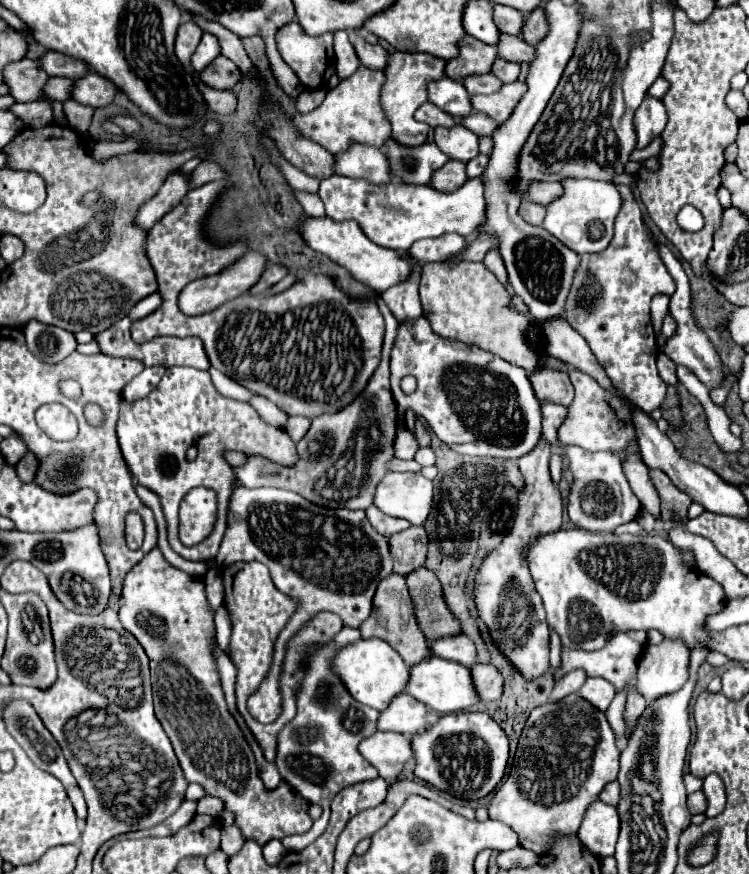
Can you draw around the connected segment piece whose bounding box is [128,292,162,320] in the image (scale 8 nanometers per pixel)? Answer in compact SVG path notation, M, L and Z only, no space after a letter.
M154 292L152 296L146 296L144 300L140 300L140 304L136 304L136 308L132 308L132 312L128 312L128 316L130 316L132 320L144 318L144 316L148 316L150 312L154 312L156 308L160 308L160 304L162 304L160 292Z

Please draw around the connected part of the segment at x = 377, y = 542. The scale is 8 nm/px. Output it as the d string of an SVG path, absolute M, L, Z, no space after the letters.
M240 482L236 484L236 492L232 496L232 508L228 516L228 530L224 534L224 540L220 544L220 552L216 556L216 564L234 564L234 562L248 562L258 560L270 568L272 580L276 588L288 596L296 596L300 600L300 612L292 616L288 622L288 628L280 632L276 640L276 652L274 652L274 664L270 668L268 680L264 680L262 688L256 692L256 696L250 696L248 700L248 712L262 724L274 722L282 714L282 694L280 694L280 674L284 668L284 656L286 656L286 644L318 614L318 612L334 612L342 618L344 626L360 628L360 624L370 616L372 612L372 598L376 592L376 586L380 580L392 574L392 556L388 538L382 536L372 528L368 522L364 510L328 510L318 504L312 504L310 500L302 498L296 492L280 490L280 488L244 488Z

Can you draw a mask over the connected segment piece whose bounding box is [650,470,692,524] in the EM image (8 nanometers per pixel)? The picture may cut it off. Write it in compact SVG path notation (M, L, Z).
M650 470L650 480L656 486L660 502L662 502L660 504L660 510L662 510L660 520L662 522L678 520L678 522L686 524L688 522L688 508L690 508L692 500L688 500L688 496L684 492L680 492L664 472Z

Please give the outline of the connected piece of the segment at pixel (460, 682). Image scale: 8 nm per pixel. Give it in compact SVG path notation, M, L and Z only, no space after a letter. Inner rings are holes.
M432 656L432 660L424 660L424 664L416 664L416 668L410 668L410 672L412 672L412 682L408 682L406 692L416 700L424 702L430 710L450 714L450 712L468 710L480 702L470 668L464 668L462 664Z

